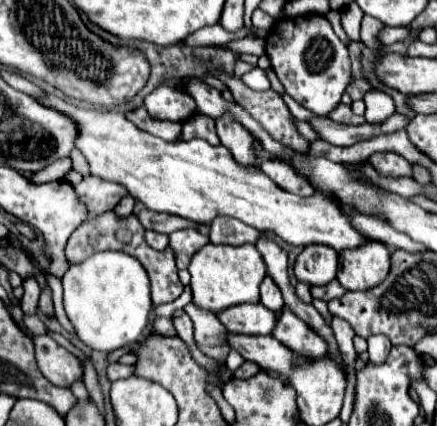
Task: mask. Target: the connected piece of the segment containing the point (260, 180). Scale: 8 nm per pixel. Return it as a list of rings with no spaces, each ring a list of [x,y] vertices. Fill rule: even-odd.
[[[49,92],[35,100],[75,122],[75,148],[85,156],[91,174],[123,184],[133,198],[153,212],[167,212],[203,224],[209,224],[215,216],[231,216],[259,232],[271,230],[293,246],[327,244],[341,252],[369,242],[349,224],[335,200],[323,198],[323,194],[303,198],[281,190],[261,168],[237,164],[225,146],[211,146],[205,140],[167,142],[139,130],[119,112],[83,110]]]

